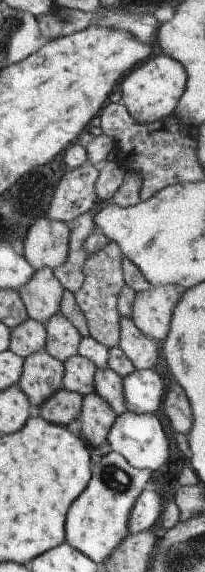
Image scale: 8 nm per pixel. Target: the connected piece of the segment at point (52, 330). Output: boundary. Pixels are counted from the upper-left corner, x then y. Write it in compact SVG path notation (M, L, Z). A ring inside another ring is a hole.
M60 312L45 319L43 326L45 329L43 350L47 354L63 362L77 353L80 334Z

